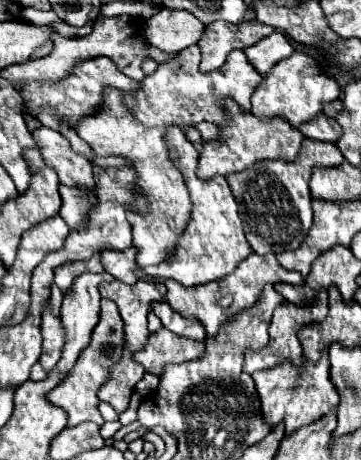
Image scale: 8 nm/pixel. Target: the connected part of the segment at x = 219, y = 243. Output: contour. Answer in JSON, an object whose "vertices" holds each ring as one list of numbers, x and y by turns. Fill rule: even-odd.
{"vertices":[[172,127,168,131,168,143,170,143,170,157,174,157,174,165,184,175,194,209,192,209,188,227,184,235,178,239,174,255,170,257,172,261,160,263,154,267,144,267,144,273,150,277,160,277,160,279,174,279,182,285,202,285,202,283,218,281,230,275,240,265,240,261,252,253,250,243,246,241,246,233,242,229,242,221,238,217,238,205,224,177,212,177,206,181,196,177,198,151,186,139,180,127,176,129]]}

